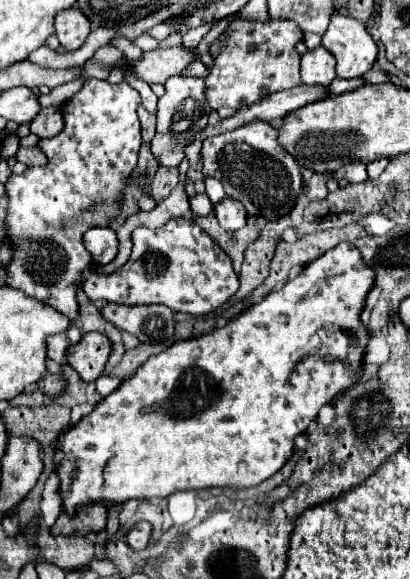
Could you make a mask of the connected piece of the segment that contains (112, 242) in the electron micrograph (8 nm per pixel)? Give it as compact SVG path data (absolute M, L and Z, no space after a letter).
M92 227L82 241L92 255L94 265L108 265L118 253L118 239L110 227Z

